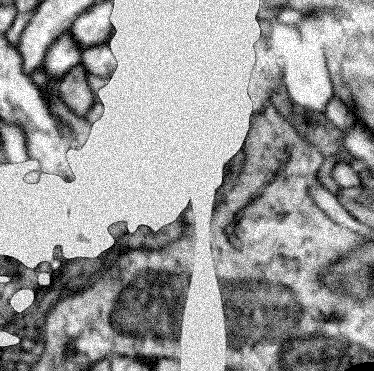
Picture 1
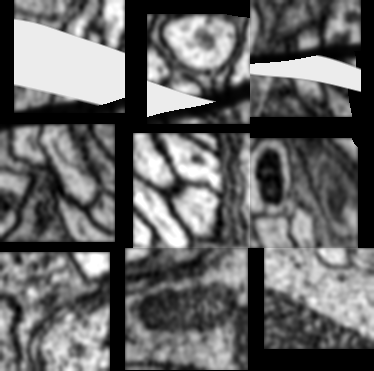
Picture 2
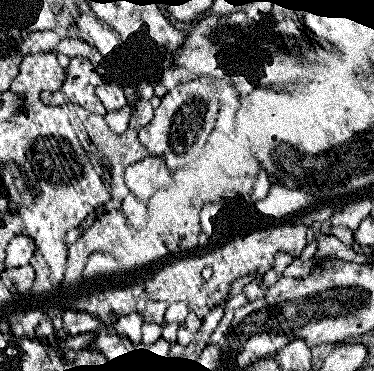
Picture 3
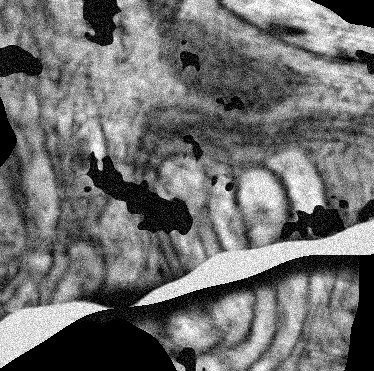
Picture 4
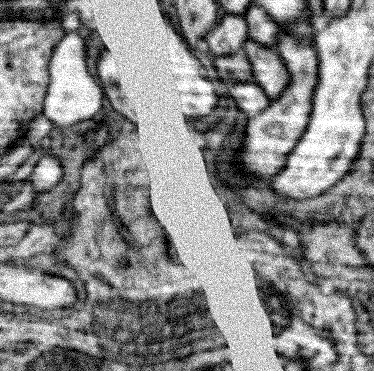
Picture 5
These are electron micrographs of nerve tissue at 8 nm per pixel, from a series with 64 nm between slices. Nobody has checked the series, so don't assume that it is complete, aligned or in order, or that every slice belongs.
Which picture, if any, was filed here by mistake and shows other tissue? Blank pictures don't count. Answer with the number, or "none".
3

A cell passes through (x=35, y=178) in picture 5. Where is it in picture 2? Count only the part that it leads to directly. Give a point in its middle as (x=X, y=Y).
(x=302, y=226)

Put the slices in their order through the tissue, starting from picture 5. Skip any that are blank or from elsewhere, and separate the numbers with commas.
5, 1, 4, 2

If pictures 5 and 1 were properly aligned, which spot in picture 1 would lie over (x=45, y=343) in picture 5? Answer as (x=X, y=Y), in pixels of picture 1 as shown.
(x=364, y=341)

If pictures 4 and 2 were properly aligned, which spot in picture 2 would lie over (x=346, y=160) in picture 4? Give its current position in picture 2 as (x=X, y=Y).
(x=46, y=270)

